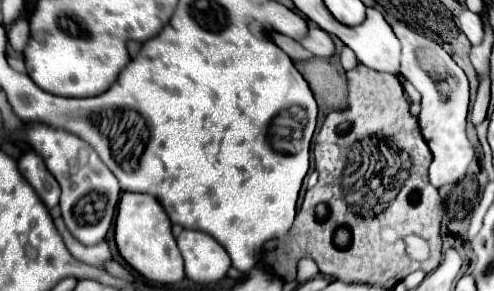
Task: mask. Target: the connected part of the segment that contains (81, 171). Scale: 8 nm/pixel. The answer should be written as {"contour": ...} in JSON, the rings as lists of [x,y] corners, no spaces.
{"contour":[[[27,125],[23,133],[17,135],[23,139],[31,149],[35,149],[47,163],[49,171],[61,185],[61,215],[71,231],[73,237],[77,237],[83,245],[97,245],[99,241],[105,239],[113,215],[115,215],[115,205],[119,199],[119,183],[113,179],[113,173],[101,163],[99,155],[89,147],[81,137],[67,133],[67,131],[57,131],[49,125]]]}

